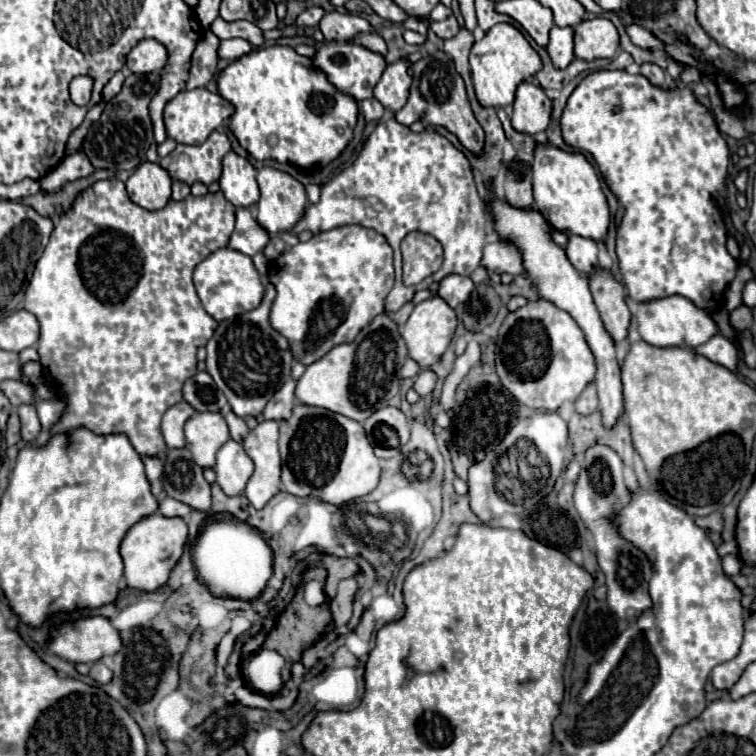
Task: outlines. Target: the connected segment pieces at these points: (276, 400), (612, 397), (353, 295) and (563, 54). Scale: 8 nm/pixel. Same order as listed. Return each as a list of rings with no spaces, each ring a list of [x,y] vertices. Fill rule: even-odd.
[[[291,378],[287,380],[275,394],[273,398],[267,402],[267,406],[263,408],[263,416],[265,420],[283,420],[285,416],[289,416],[293,404],[297,402],[295,398],[295,386],[297,382]]]
[[[497,196],[491,200],[491,214],[493,214],[493,232],[499,236],[499,240],[503,242],[511,242],[523,258],[523,276],[531,280],[535,292],[539,294],[539,298],[553,302],[557,308],[569,312],[573,316],[573,320],[581,326],[587,344],[597,360],[597,376],[595,376],[595,386],[599,392],[599,410],[603,412],[603,420],[605,426],[613,426],[617,422],[617,418],[621,418],[621,402],[623,402],[623,384],[621,384],[621,370],[619,364],[615,360],[615,346],[611,336],[605,332],[603,322],[599,318],[599,312],[593,304],[591,292],[589,292],[589,278],[581,276],[573,264],[569,264],[567,256],[565,256],[565,248],[555,244],[549,232],[549,226],[545,222],[545,218],[541,216],[541,212],[537,212],[535,208],[497,208]]]
[[[357,224],[321,232],[307,242],[299,242],[281,254],[275,262],[271,262],[269,280],[273,280],[273,286],[277,288],[277,296],[271,306],[271,324],[289,340],[289,348],[295,360],[313,364],[313,360],[325,356],[329,348],[353,340],[357,332],[373,320],[373,316],[385,312],[383,300],[393,288],[393,278],[393,250],[389,248],[385,236],[379,232]]]
[[[553,26],[551,36],[549,36],[549,44],[547,44],[547,52],[549,52],[555,68],[567,68],[571,64],[571,60],[575,58],[575,54],[573,54],[573,28]]]

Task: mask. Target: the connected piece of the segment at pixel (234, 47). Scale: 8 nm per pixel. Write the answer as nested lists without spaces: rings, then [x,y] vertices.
[[[231,38],[231,40],[221,40],[219,42],[217,54],[219,54],[219,58],[225,58],[225,60],[237,60],[237,58],[241,58],[243,54],[247,54],[251,50],[253,50],[253,46],[247,40]]]

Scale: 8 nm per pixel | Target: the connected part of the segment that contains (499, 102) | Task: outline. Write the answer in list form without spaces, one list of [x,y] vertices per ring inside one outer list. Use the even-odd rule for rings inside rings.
[[[495,24],[485,32],[481,40],[477,40],[469,54],[471,78],[475,86],[477,100],[481,106],[509,106],[515,100],[517,84],[529,80],[535,72],[541,70],[541,58],[531,48],[527,38],[513,24]]]

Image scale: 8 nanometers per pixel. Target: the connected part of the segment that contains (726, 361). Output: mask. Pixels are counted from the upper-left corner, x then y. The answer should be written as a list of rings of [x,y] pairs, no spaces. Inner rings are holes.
[[[721,334],[711,336],[707,342],[711,342],[711,362],[717,362],[729,370],[737,370],[737,348]]]

